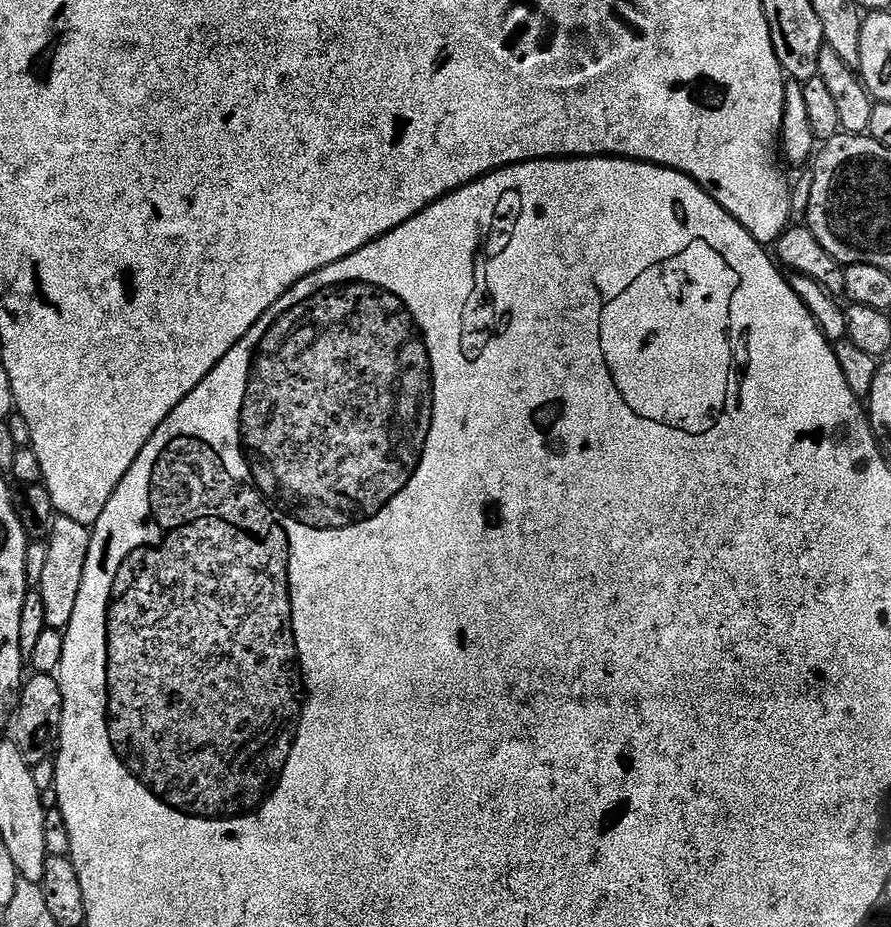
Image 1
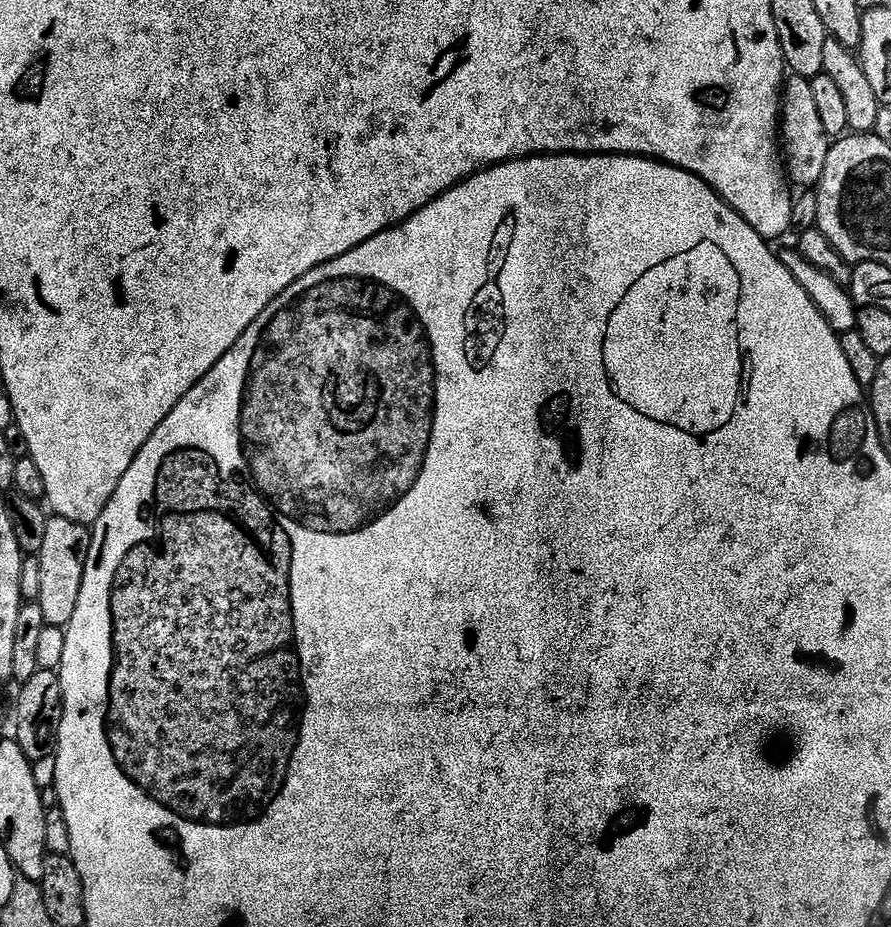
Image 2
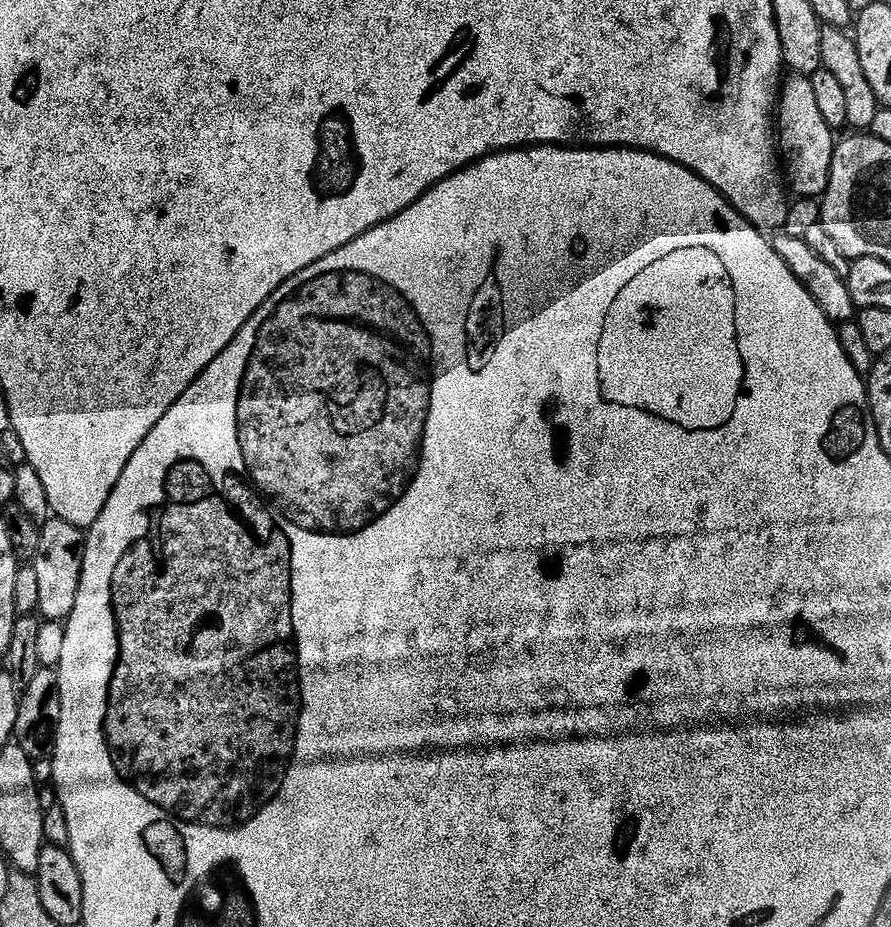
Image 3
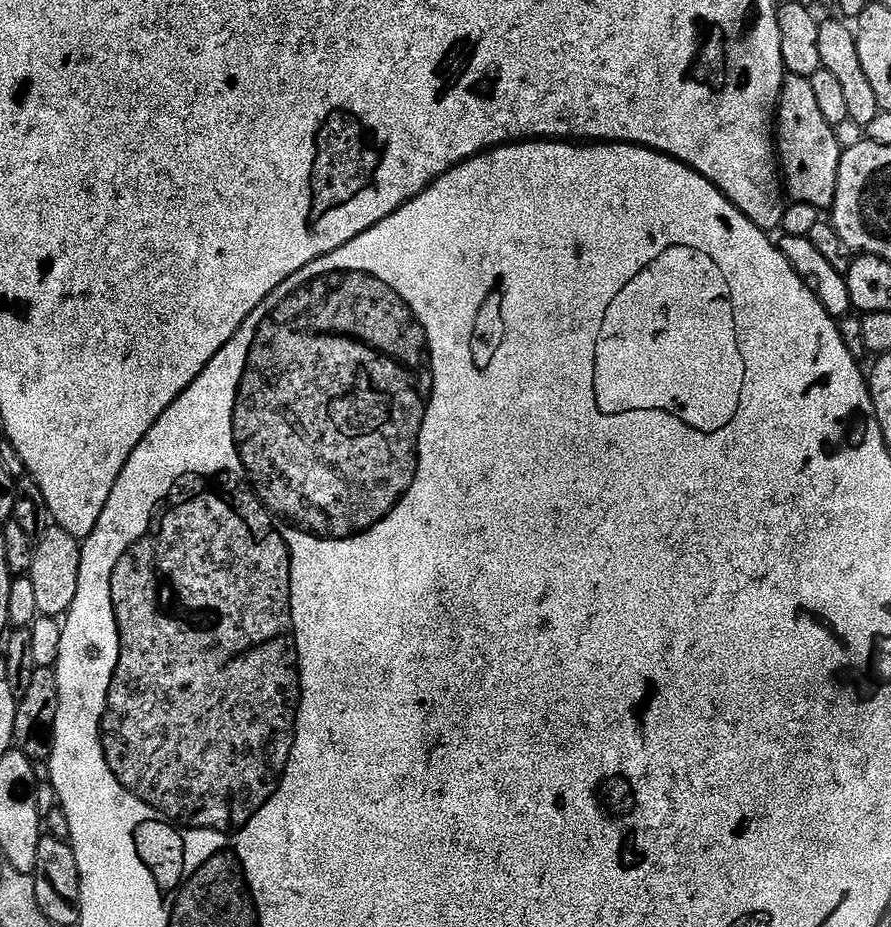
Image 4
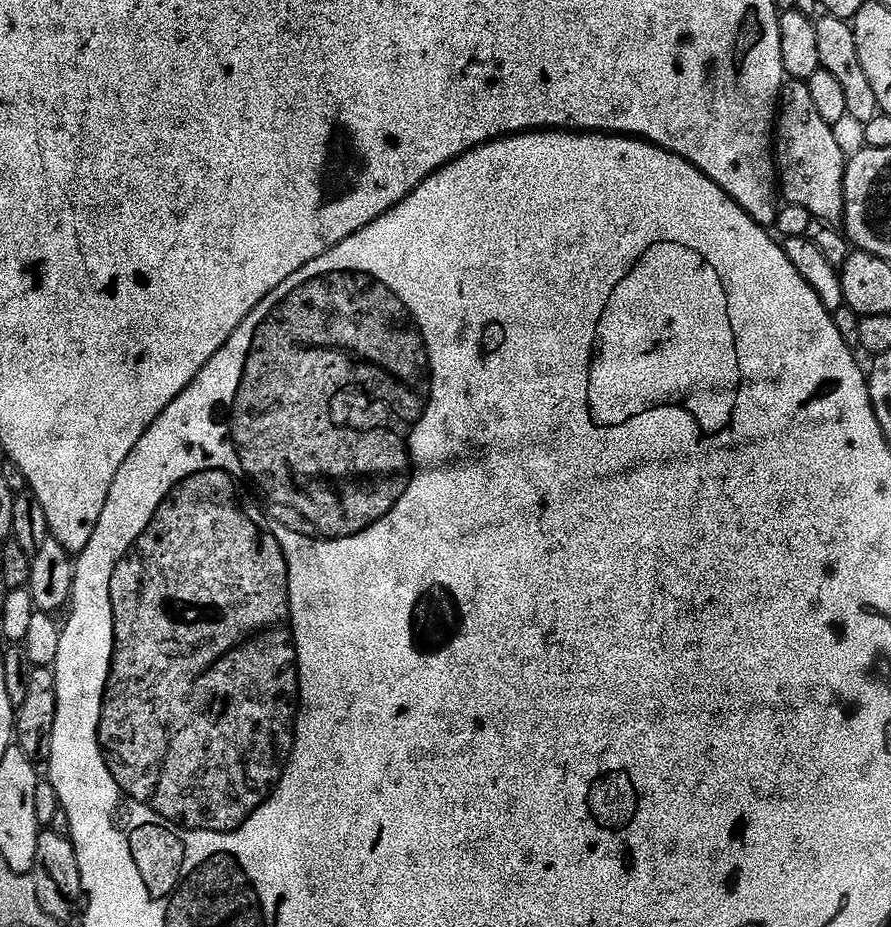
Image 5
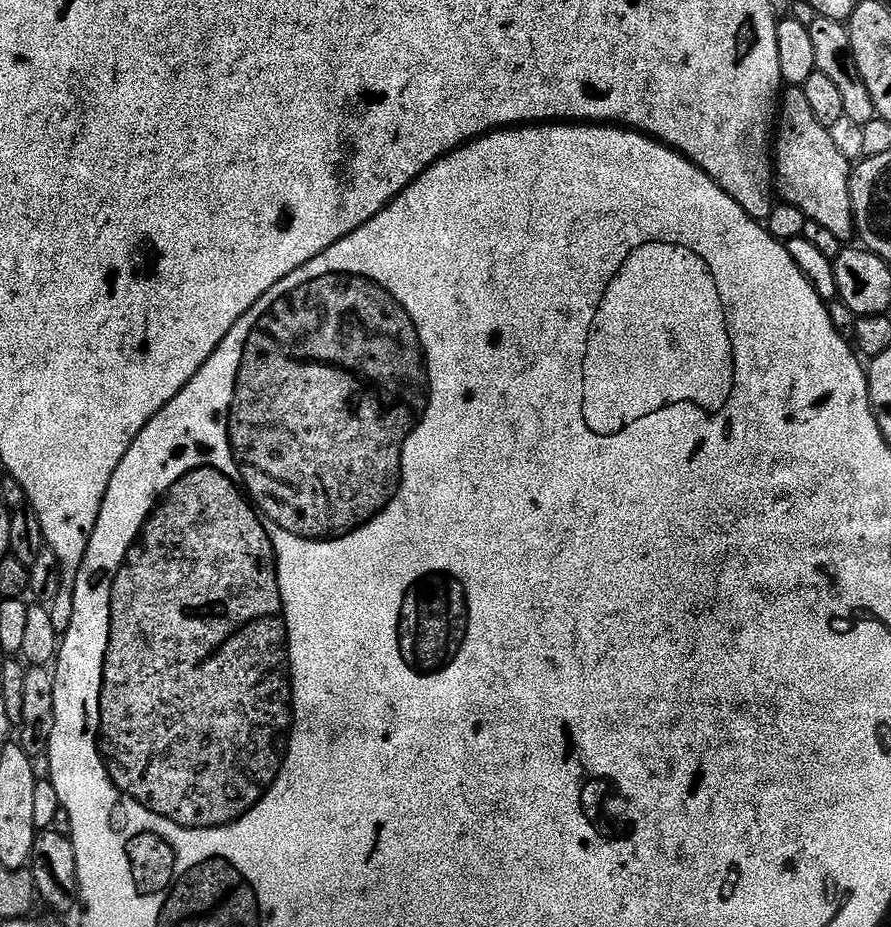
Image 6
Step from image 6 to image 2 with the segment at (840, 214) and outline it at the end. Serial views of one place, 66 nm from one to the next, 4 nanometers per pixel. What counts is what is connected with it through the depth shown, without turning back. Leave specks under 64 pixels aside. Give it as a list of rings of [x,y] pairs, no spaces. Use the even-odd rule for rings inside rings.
[[[789,75],[782,89],[778,140],[782,145],[782,159],[786,175],[793,185],[801,184],[804,190],[820,183],[822,169],[826,166],[826,154],[830,147],[830,137],[822,130],[822,121],[815,108],[811,81],[805,76]]]

